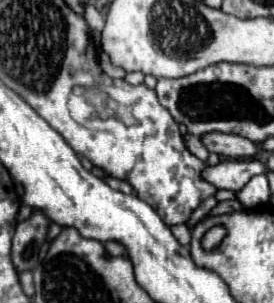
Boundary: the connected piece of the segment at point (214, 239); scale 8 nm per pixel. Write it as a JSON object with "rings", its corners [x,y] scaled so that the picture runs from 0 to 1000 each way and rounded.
{"rings":[[[810,743],[766,749],[766,756],[745,769],[745,782],[737,782],[737,815],[745,815],[745,828],[781,828],[788,815],[803,815],[803,802],[818,795],[818,782],[825,782],[825,756],[818,756]]]}

